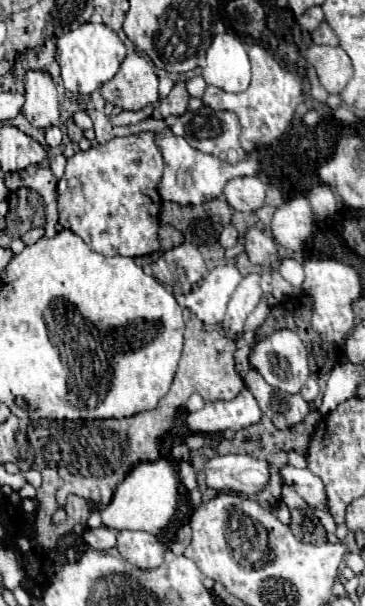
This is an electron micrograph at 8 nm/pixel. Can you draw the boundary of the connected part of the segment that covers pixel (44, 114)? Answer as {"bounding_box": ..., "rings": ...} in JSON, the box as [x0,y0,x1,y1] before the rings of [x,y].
{"bounding_box":[23,71,59,127],"rings":[[[27,71],[25,75],[25,105],[23,115],[33,127],[53,127],[59,121],[57,89],[49,73]]]}

